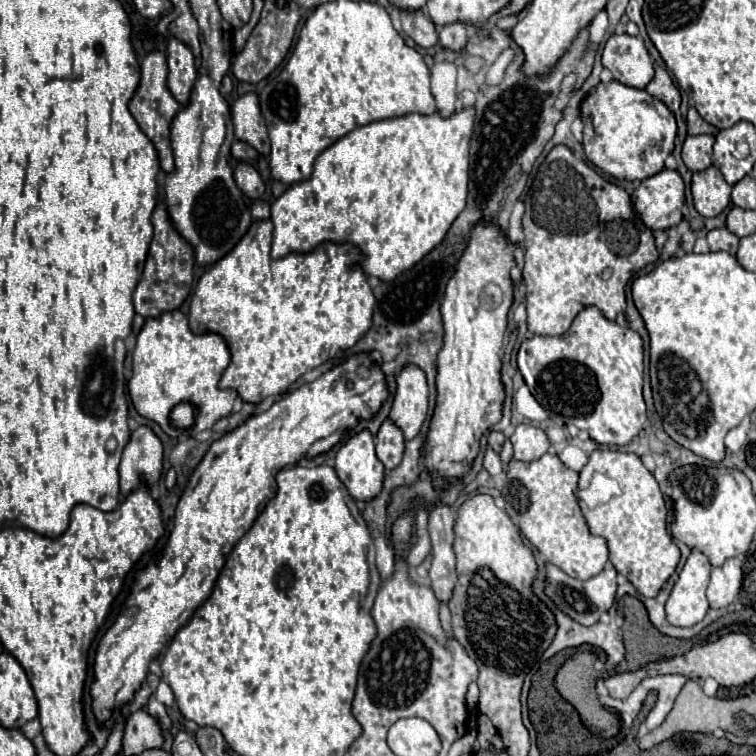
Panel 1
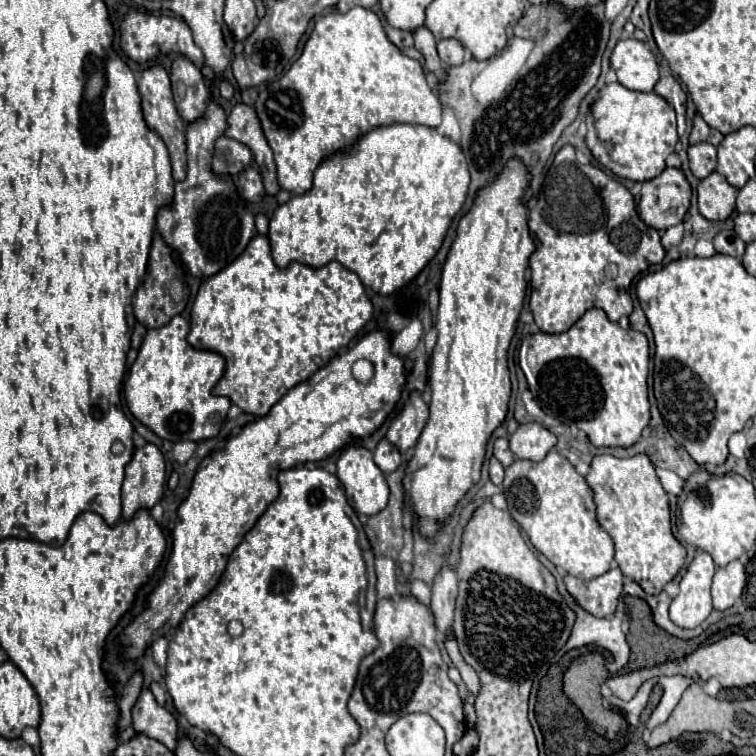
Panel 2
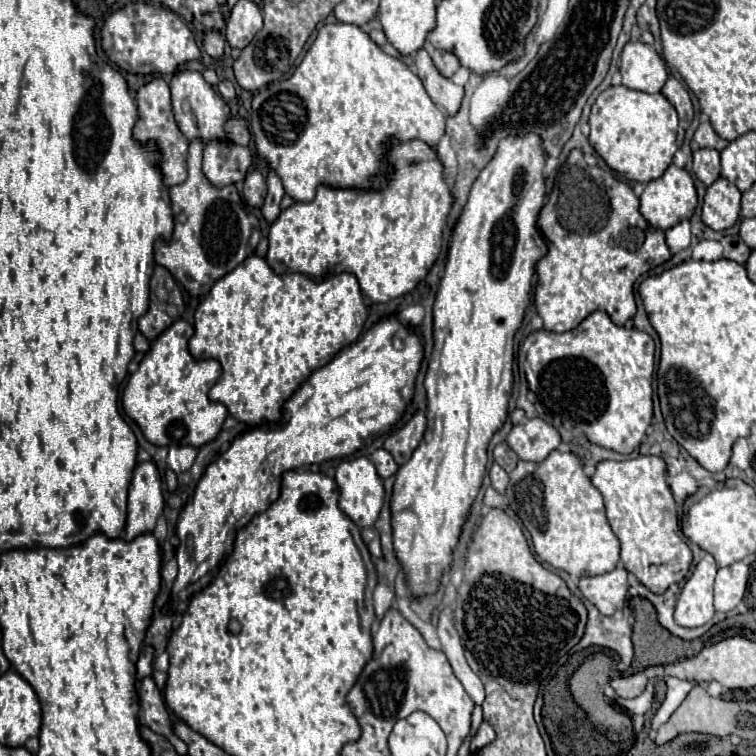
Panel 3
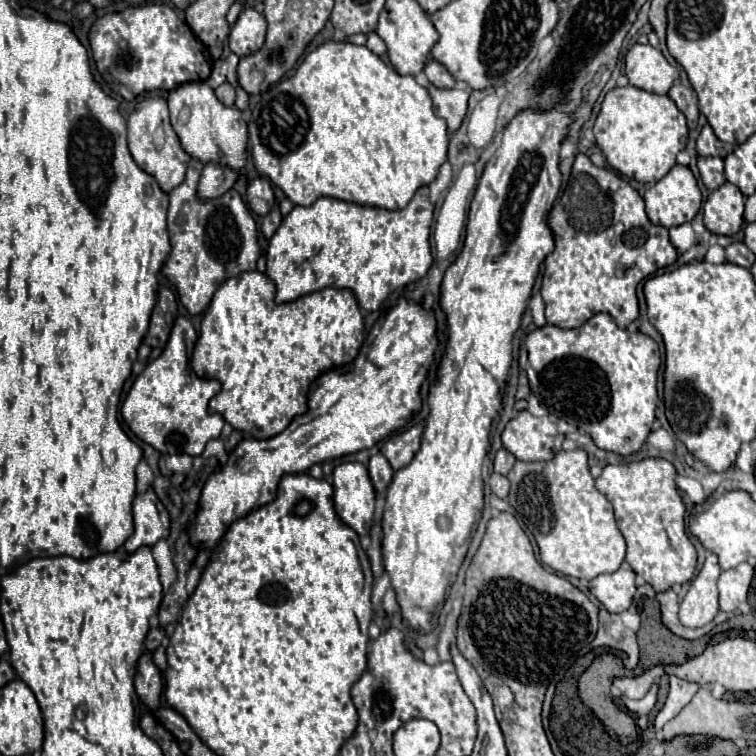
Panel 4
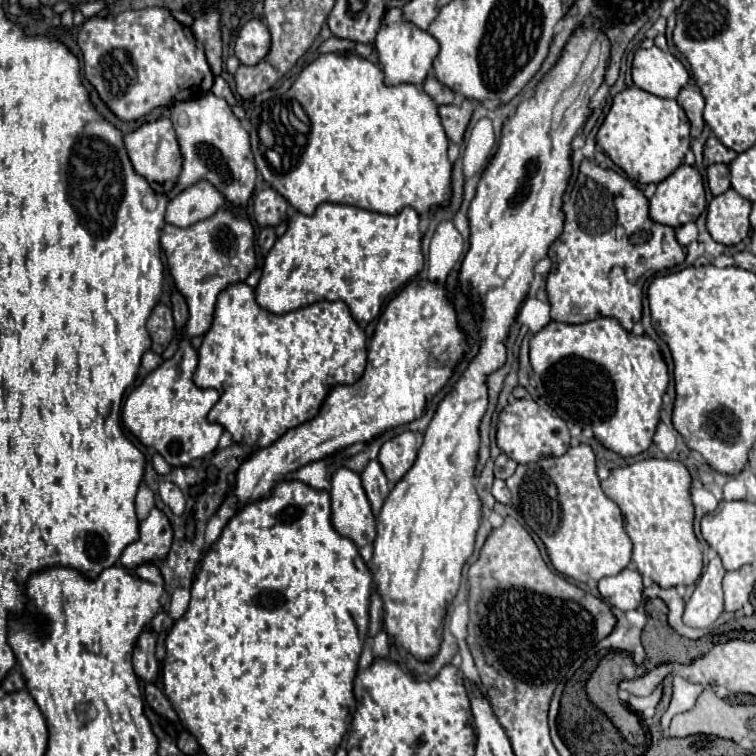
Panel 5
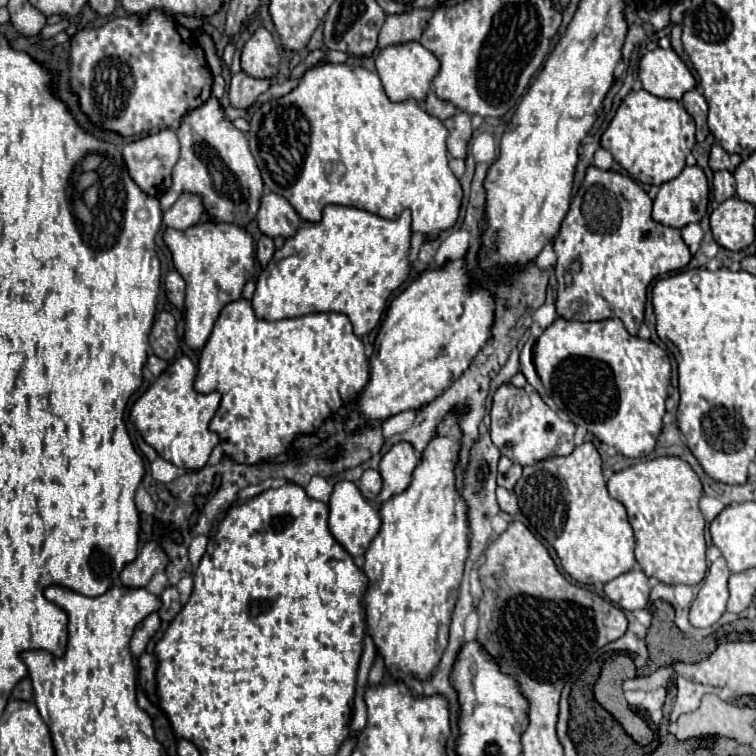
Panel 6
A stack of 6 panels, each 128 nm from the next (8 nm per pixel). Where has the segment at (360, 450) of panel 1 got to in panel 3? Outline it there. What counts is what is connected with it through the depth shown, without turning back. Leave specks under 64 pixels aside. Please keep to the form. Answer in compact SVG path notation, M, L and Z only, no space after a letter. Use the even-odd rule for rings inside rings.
M364 456L342 460L334 478L340 488L340 510L360 528L374 526L384 502L384 488L374 464Z

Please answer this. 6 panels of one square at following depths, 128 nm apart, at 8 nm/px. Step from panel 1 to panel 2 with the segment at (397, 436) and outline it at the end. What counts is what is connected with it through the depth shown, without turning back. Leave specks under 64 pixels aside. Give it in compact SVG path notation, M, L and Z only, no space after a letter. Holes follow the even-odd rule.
M384 438L384 440L380 440L380 444L376 446L374 462L376 462L376 466L378 466L382 472L394 472L394 470L400 466L402 456L400 456L400 452Z

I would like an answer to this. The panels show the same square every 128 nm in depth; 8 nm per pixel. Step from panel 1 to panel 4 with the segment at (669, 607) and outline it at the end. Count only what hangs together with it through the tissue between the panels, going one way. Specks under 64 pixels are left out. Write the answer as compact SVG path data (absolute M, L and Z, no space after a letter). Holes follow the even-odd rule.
M708 552L706 562L694 578L688 594L680 602L680 622L688 628L702 628L718 614L718 576L722 568L718 556Z

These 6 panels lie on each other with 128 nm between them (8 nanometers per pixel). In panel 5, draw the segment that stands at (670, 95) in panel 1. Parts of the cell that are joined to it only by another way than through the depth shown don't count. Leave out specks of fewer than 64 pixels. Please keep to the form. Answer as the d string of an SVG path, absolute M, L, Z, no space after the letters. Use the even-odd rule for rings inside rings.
M684 86L676 98L676 102L684 108L690 126L692 126L692 138L698 138L702 134L704 128L704 120L702 120L702 112L704 112L704 98L700 94L700 90L696 90L694 86Z

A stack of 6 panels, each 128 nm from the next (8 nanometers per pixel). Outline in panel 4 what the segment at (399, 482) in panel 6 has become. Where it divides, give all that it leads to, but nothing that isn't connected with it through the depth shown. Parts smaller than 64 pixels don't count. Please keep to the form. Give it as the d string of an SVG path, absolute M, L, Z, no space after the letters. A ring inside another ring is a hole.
M412 426L396 436L390 436L384 442L380 452L386 456L394 472L398 472L400 468L406 468L412 462L416 450L420 448L420 436L422 436L420 426Z

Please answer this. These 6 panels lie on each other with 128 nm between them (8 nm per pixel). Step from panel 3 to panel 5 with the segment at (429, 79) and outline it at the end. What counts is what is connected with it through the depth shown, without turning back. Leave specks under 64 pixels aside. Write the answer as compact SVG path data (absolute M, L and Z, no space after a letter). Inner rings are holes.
M462 100L462 106L440 106L438 108L446 136L450 142L460 144L466 132L466 126L470 122L472 116L472 102L470 100Z

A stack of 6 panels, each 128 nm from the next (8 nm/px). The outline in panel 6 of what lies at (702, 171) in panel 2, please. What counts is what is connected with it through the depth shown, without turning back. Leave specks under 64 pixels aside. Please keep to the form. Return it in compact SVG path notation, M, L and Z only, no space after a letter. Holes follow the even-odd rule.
M722 170L722 172L714 172L714 198L716 202L724 202L728 198L732 198L736 194L736 182L732 172Z

